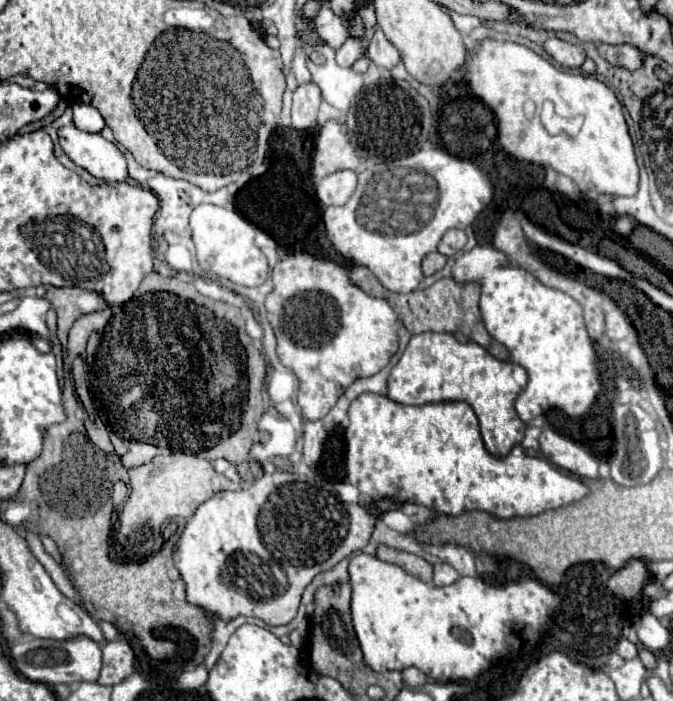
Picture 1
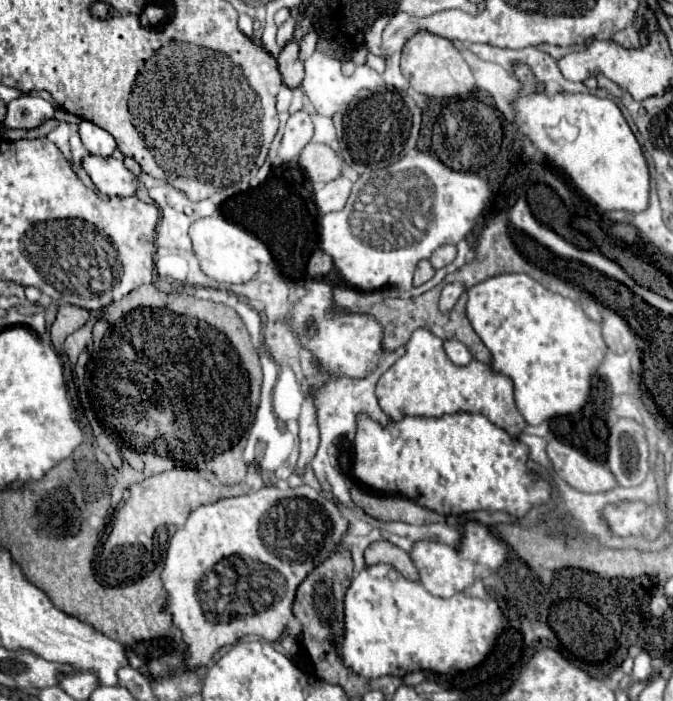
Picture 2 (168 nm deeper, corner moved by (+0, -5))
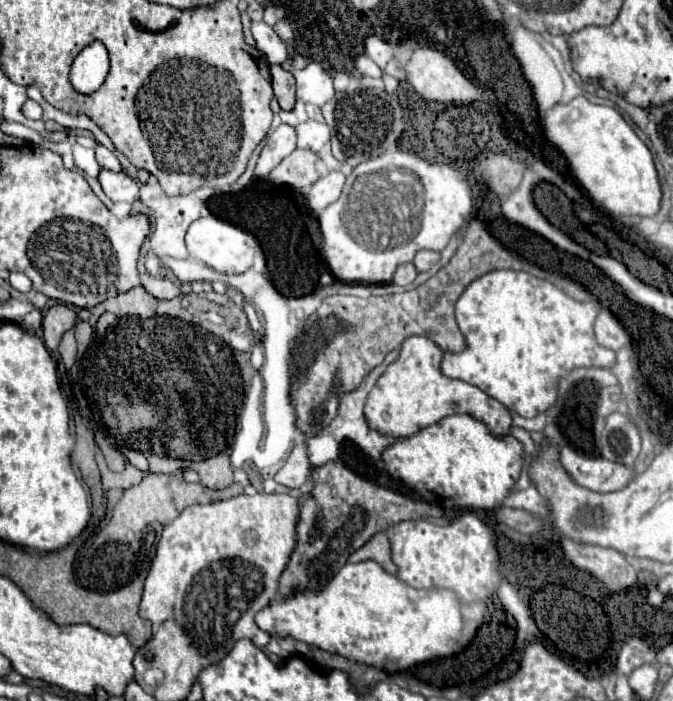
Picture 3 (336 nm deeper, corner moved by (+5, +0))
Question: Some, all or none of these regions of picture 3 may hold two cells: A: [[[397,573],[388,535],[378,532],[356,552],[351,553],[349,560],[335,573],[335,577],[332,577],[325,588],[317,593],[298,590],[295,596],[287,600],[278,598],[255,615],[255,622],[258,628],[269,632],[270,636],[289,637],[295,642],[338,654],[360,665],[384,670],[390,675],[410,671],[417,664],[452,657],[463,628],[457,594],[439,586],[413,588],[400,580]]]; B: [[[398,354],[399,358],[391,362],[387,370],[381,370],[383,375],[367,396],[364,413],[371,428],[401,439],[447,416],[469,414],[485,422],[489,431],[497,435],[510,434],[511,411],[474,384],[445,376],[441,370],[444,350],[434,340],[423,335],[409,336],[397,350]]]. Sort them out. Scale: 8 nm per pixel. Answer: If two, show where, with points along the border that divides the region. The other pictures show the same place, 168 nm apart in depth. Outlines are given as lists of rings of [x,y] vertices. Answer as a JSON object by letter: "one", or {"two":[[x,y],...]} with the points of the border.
{"A":{"two":[[348,561],[356,562],[373,559],[395,575]]},"B":"one"}

